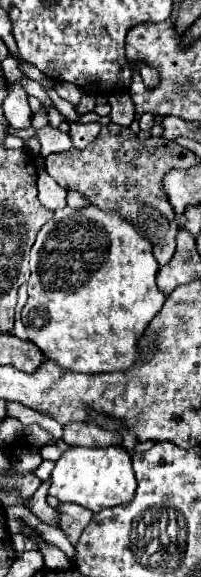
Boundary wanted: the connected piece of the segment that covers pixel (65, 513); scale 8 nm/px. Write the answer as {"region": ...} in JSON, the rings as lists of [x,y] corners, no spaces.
{"region":[[[59,504],[59,528],[65,532],[71,544],[75,544],[83,532],[83,528],[93,518],[93,512],[81,508],[79,504]]]}

